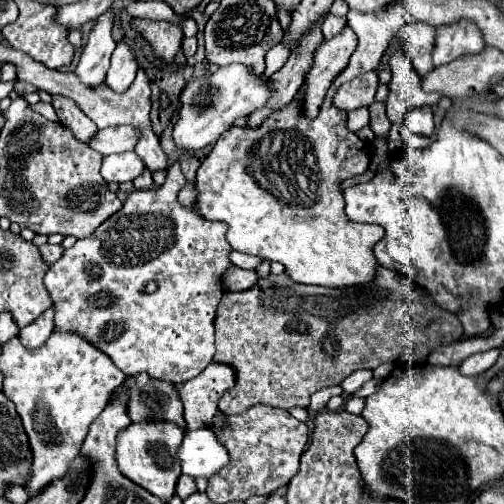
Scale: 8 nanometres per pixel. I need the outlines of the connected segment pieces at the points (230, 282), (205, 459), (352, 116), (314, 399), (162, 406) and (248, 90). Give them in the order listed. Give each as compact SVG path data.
M231 265L225 273L223 273L223 287L225 291L247 291L257 283L259 275L255 271L247 271L247 269L239 269L235 265Z
M195 429L185 433L179 459L185 475L211 479L229 463L229 451L211 429Z
M359 107L355 111L349 111L349 129L353 133L357 133L361 127L365 127L369 123L369 109L367 107Z
M340 385L325 387L311 395L309 411L311 413L317 413L323 410L328 401L334 396L340 396L343 393L343 389Z
M137 373L129 375L117 391L119 389L127 389L127 415L133 423L171 421L187 431L177 385L163 379L151 379L147 373Z
M247 65L219 67L203 77L193 77L179 93L179 111L173 125L175 145L183 151L201 151L209 145L215 145L217 139L229 131L237 119L249 117L271 99L271 83L271 77L257 75Z

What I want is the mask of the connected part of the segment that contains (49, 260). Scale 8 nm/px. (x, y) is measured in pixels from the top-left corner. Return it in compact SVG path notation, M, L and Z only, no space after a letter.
M46 243L39 247L41 251L41 255L43 255L43 260L48 264L51 265L55 261L57 261L63 254L64 248L61 244L50 244Z

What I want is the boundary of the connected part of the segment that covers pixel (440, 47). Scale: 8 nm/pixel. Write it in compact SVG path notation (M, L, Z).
M453 23L451 27L439 27L437 43L433 49L433 65L445 65L467 55L479 55L485 49L483 35L475 23Z

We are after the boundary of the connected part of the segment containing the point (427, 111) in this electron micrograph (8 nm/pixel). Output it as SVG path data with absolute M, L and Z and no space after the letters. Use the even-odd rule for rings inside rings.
M419 107L419 109L411 109L405 117L405 125L415 133L415 135L423 135L429 137L435 131L435 115L431 107Z

